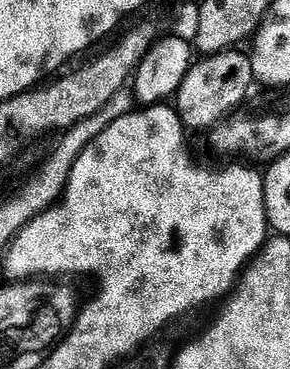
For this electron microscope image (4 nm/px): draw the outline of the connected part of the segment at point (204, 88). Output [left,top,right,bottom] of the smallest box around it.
[173,51,256,131]

